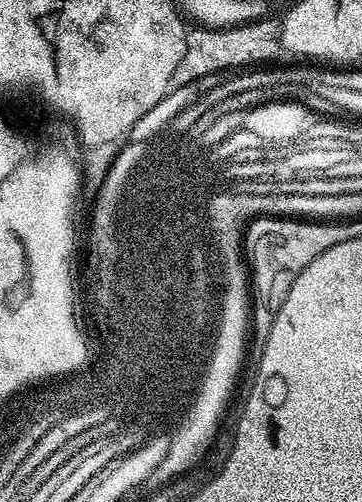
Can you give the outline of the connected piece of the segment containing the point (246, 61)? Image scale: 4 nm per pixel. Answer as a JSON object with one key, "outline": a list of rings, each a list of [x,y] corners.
{"outline":[[[264,16],[257,21],[247,22],[241,26],[232,26],[228,29],[189,29],[186,52],[182,56],[182,60],[178,60],[178,68],[174,68],[171,85],[176,88],[184,88],[200,78],[207,79],[209,76],[219,75],[221,72],[271,63],[268,61],[276,53],[281,53],[282,47],[280,45],[281,23],[270,17]]]}

